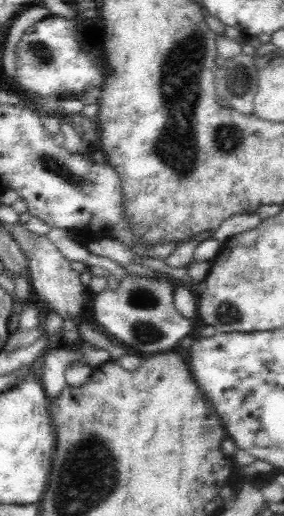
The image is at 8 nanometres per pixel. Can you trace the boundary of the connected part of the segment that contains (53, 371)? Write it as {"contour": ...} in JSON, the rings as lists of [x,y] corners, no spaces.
{"contour":[[[56,346],[46,350],[41,357],[44,373],[42,375],[43,387],[48,398],[54,398],[60,394],[66,386],[66,366],[73,364],[74,351],[70,346]]]}

